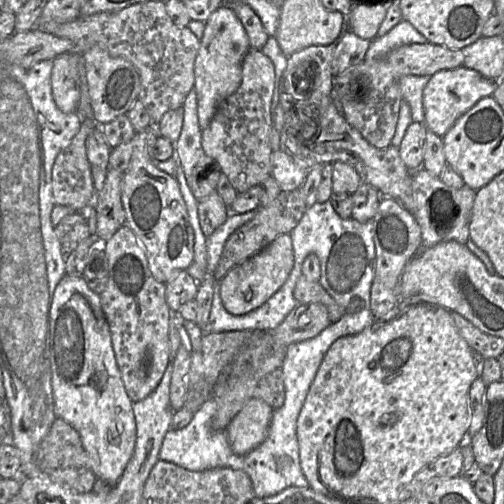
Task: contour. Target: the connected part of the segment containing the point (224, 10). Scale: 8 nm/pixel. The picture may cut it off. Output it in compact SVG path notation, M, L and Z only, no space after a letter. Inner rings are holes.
M221 4L205 21L204 34L194 63L198 120L202 130L209 126L222 101L238 89L242 79L242 61L250 48L241 21L229 6Z

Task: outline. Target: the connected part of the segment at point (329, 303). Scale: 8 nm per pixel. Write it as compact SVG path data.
M303 274L294 288L297 304L321 303L327 310L331 323L336 323L344 314L344 309L324 290L319 282L309 281Z

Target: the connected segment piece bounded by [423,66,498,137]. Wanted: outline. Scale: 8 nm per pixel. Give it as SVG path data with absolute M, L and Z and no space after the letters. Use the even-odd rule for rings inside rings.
M464 66L435 73L423 90L423 124L436 135L443 137L456 120L480 99L493 95L497 88L497 82Z

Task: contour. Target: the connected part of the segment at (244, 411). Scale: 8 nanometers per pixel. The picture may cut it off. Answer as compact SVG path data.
M260 399L249 400L230 422L226 433L232 451L246 455L266 438L273 408Z

